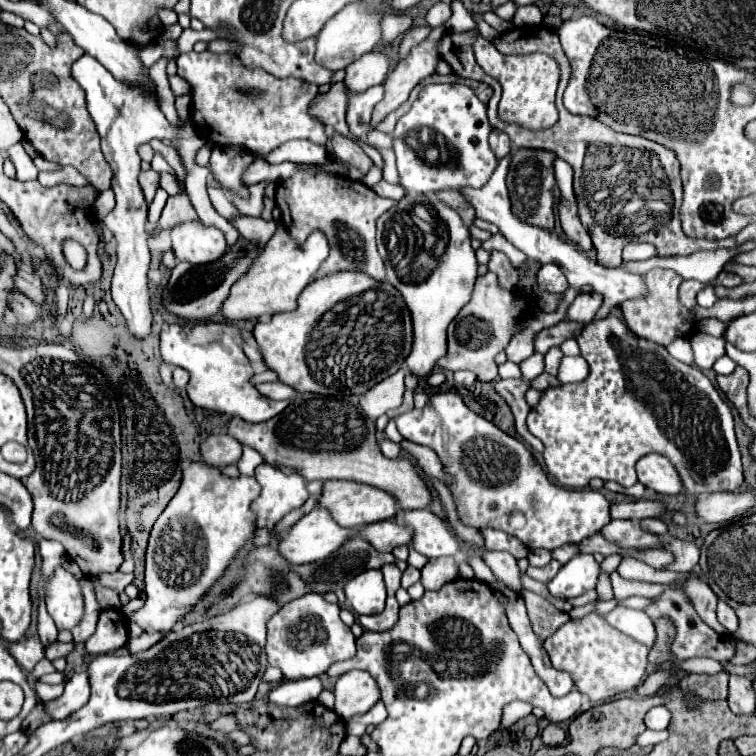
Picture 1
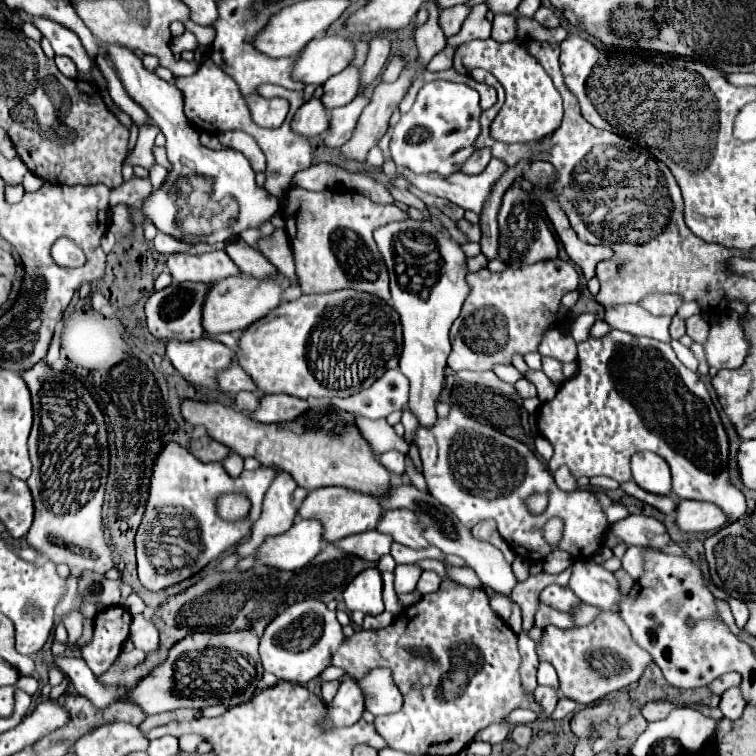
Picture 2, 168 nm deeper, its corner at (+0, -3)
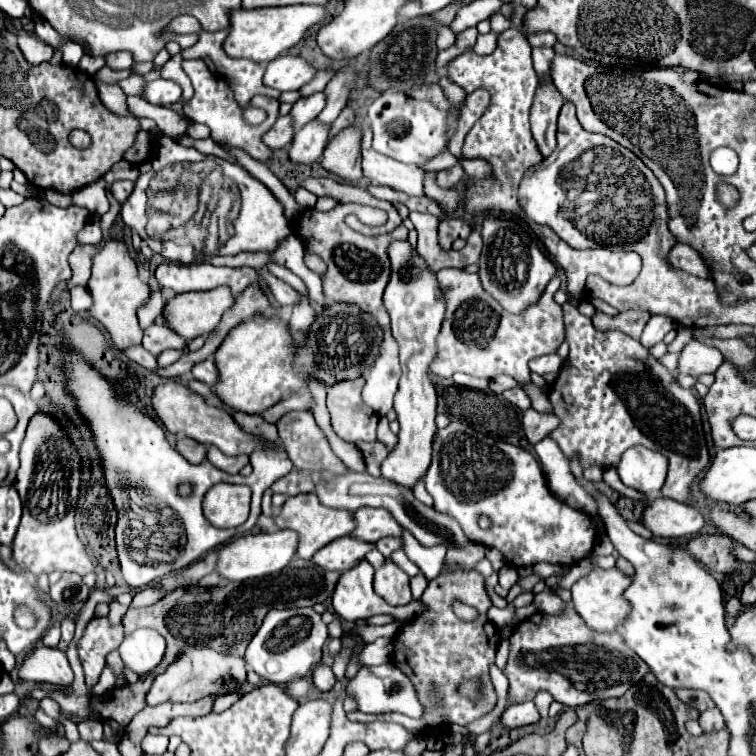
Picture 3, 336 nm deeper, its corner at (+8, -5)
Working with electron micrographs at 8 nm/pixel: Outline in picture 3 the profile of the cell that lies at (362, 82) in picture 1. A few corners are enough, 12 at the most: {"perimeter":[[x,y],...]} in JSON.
{"perimeter":[[324,92],[300,98],[290,110],[292,126],[300,130],[322,112]]}

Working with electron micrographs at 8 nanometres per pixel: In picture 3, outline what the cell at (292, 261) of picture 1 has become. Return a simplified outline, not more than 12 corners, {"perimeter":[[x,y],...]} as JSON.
{"perimeter":[[226,286],[176,294],[162,318],[190,342],[208,336],[232,302]]}

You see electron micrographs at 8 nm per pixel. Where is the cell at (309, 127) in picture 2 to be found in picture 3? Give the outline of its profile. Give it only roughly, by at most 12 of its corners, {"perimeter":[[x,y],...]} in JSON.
{"perimeter":[[282,116],[264,134],[264,144],[272,150],[292,142],[292,118]]}

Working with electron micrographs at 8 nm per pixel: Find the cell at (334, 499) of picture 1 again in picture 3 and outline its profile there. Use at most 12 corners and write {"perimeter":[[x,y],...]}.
{"perimeter":[[316,494],[292,496],[276,526],[300,536],[296,556],[310,560],[348,536],[348,510],[322,506]]}

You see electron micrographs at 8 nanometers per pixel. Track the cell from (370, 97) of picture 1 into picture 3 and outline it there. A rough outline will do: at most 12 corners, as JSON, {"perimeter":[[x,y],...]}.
{"perimeter":[[330,126],[300,128],[288,148],[296,164],[312,164],[328,142]]}

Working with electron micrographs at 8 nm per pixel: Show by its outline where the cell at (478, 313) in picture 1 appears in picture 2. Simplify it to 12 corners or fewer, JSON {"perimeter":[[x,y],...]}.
{"perimeter":[[560,258],[468,274],[448,366],[538,350],[578,272]]}

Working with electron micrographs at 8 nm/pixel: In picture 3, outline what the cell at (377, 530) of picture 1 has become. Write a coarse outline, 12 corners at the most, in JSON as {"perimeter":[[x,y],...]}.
{"perimeter":[[352,538],[332,540],[312,556],[322,570],[346,572],[374,548]]}

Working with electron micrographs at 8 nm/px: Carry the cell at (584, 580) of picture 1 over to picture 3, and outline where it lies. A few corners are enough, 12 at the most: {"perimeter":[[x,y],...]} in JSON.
{"perimeter":[[596,568],[572,586],[588,628],[614,632],[632,612],[632,576]]}

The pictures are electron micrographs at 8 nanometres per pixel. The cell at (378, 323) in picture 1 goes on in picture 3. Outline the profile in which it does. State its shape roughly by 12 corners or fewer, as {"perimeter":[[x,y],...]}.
{"perimeter":[[326,306],[306,346],[278,316],[232,328],[214,354],[214,392],[262,414],[302,392],[362,376],[382,328]]}

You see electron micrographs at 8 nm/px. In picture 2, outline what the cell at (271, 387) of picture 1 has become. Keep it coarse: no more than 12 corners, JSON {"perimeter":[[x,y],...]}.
{"perimeter":[[238,364],[218,376],[226,392],[250,390],[260,396],[256,384]]}

